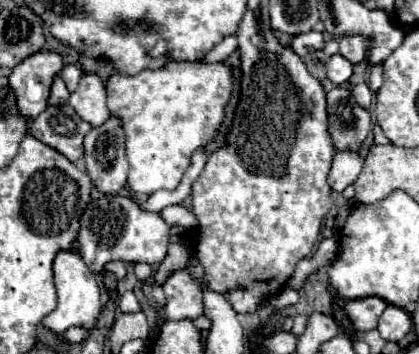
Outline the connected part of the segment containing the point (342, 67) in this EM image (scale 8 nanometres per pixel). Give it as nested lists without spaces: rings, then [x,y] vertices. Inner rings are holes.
[[[331,55],[329,61],[327,61],[327,77],[335,83],[335,85],[341,85],[345,83],[353,73],[353,65],[343,57],[343,55]]]

